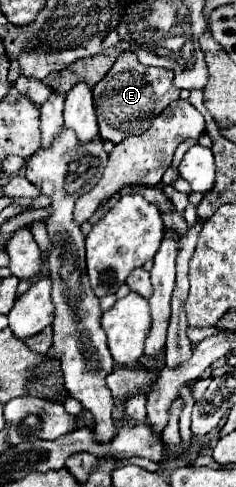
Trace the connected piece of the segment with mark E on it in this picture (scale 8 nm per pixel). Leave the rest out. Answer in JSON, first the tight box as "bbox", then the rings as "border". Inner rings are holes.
{"bbox":[92,51,180,143],"border":[[[130,51],[120,53],[106,77],[92,89],[102,139],[120,143],[128,135],[140,135],[146,131],[158,113],[180,99],[180,89],[172,83],[172,79],[172,71],[140,65],[140,61]]]}

